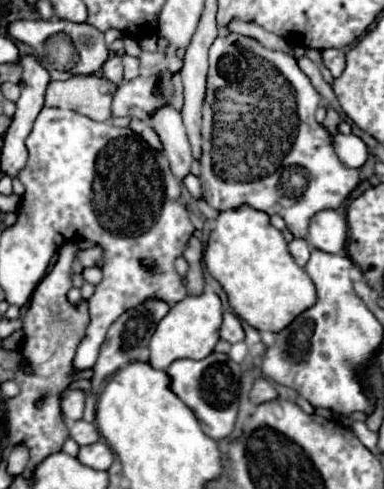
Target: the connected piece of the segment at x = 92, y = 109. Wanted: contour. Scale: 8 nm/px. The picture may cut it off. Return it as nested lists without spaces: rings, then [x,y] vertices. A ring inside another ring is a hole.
[[[74,75],[66,81],[50,81],[44,105],[72,109],[94,121],[108,121],[114,91],[116,85],[104,77]]]

